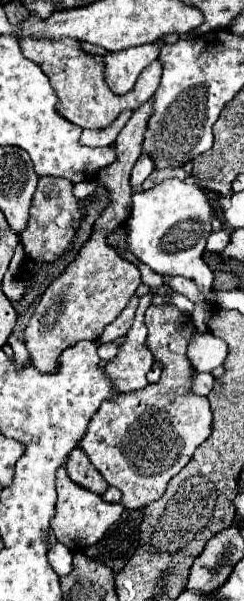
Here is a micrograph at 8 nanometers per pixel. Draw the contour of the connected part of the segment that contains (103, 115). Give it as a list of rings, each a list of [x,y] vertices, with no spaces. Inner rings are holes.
[[[22,37],[20,49],[24,57],[34,61],[44,75],[50,79],[52,89],[58,95],[56,111],[70,123],[82,129],[104,129],[114,123],[122,109],[134,110],[148,101],[159,87],[162,64],[157,59],[148,65],[139,75],[134,88],[126,95],[120,96],[110,91],[104,81],[104,57],[98,53],[88,53],[82,49],[82,43],[70,37],[62,39],[36,39]]]

